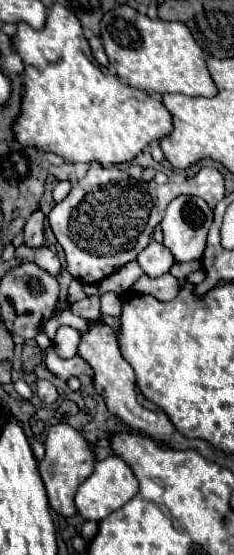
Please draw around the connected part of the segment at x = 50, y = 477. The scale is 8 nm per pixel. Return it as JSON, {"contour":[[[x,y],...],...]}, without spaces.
{"contour":[[[55,424],[49,428],[47,442],[45,442],[45,458],[39,462],[39,472],[41,472],[41,480],[47,488],[49,506],[57,514],[61,514],[61,516],[77,514],[73,498],[75,498],[77,486],[81,482],[85,482],[87,476],[91,476],[93,466],[95,466],[95,452],[91,450],[87,440],[75,428],[71,428],[69,424]]]}

